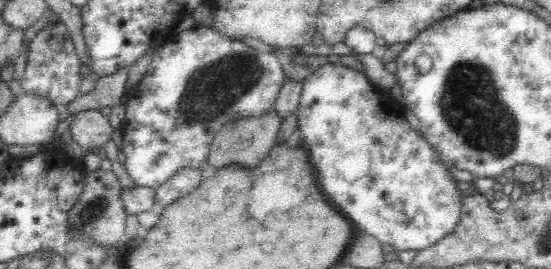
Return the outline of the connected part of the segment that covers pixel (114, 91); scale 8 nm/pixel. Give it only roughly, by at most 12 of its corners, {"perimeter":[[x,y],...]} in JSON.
{"perimeter":[[129,67],[95,78],[95,87],[64,104],[72,116],[118,104]]}

